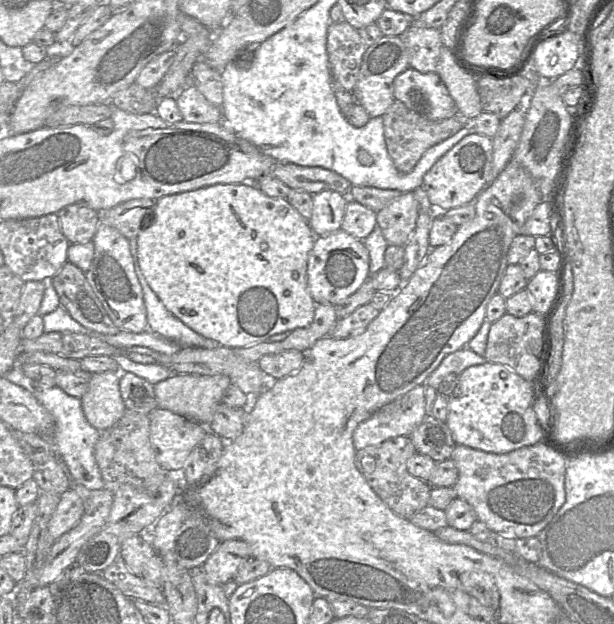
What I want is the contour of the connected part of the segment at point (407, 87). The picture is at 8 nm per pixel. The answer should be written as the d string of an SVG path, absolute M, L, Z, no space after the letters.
M411 67L393 81L395 100L430 121L440 121L458 113L456 104L436 72L421 73Z

